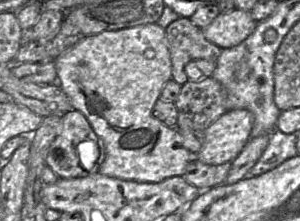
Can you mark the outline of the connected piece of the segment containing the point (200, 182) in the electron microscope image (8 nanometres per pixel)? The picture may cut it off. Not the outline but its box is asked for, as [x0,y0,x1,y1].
[182,156,232,191]

